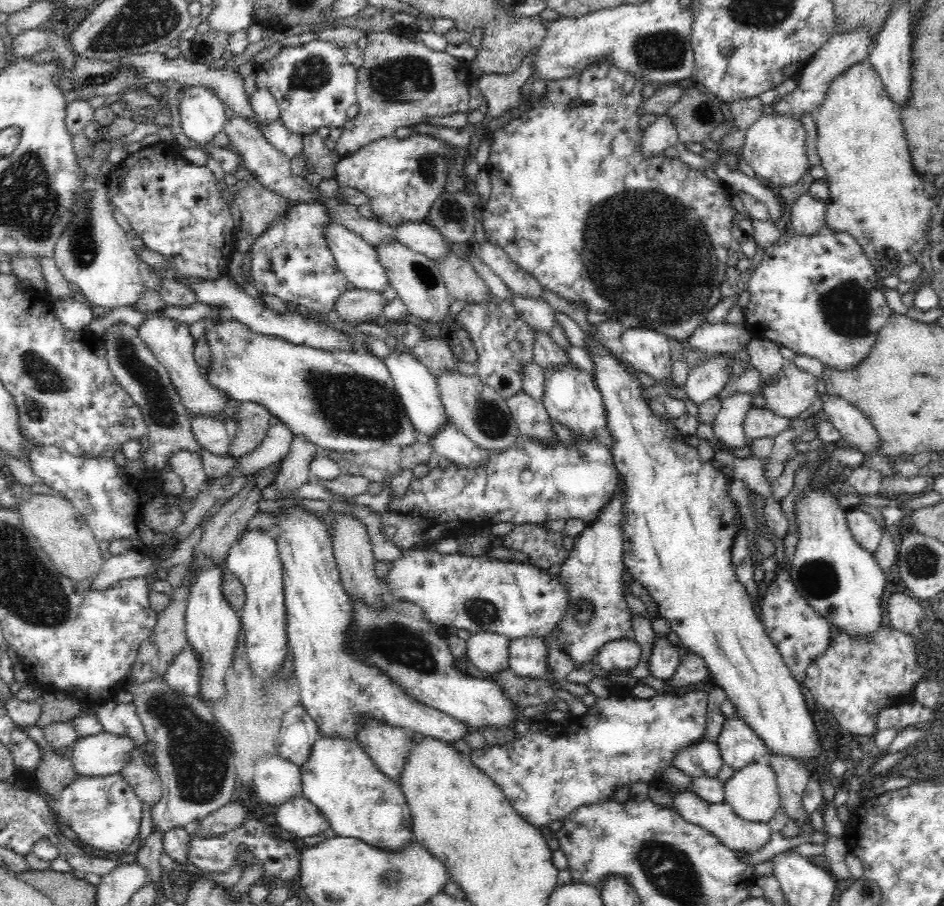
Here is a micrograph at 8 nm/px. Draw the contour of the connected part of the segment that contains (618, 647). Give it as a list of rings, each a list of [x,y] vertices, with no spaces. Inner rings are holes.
[[[617,640],[605,644],[598,652],[595,663],[604,670],[632,669],[642,658],[642,649],[635,640]]]

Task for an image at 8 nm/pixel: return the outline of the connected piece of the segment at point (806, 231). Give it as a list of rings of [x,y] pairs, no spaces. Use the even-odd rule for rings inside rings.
[[[809,193],[796,199],[788,213],[787,233],[794,236],[815,235],[825,226],[827,201],[818,201]]]

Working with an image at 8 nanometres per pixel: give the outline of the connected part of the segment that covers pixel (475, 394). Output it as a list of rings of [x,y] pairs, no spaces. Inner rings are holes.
[[[461,372],[442,374],[436,379],[439,397],[450,423],[456,426],[474,444],[488,451],[503,451],[510,448],[520,436],[519,428],[512,419],[507,400],[495,392],[490,386],[483,384],[479,377],[463,376]]]

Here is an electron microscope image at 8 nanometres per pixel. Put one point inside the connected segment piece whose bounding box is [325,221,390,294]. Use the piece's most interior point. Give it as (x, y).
(357, 260)

